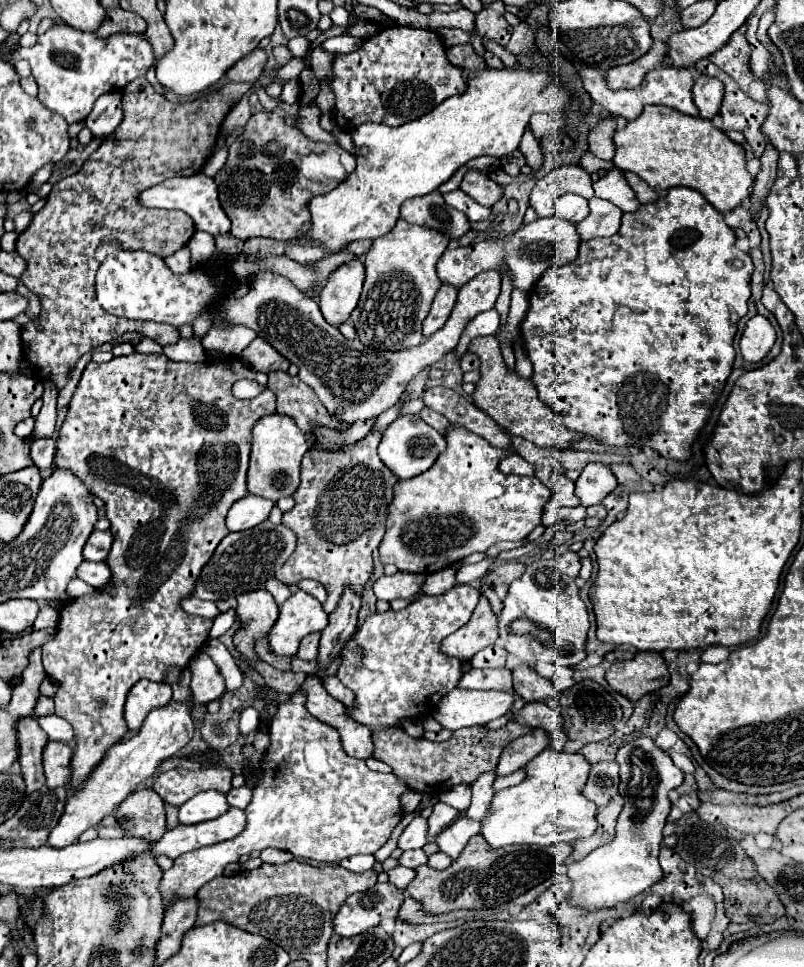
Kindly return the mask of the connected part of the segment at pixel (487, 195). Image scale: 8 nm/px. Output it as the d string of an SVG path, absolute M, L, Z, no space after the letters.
M467 170L461 182L461 190L483 206L493 206L503 196L503 186L481 170Z

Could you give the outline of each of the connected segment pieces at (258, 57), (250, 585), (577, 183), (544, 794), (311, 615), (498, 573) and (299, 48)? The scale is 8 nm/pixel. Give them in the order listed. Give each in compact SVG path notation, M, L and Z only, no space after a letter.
M255 48L243 60L239 60L229 72L227 78L231 82L257 82L259 76L263 74L263 66L267 62L267 54L261 48Z
M269 520L257 524L255 528L227 534L215 548L211 560L203 566L195 582L193 594L201 600L217 602L217 600L231 600L239 594L257 590L265 586L265 582L273 578L275 570L285 564L285 560L293 554L295 544L297 544L297 536L291 528L283 524L275 526Z
M561 166L541 178L529 198L529 206L537 212L539 218L555 214L555 200L567 192L579 194L583 198L593 198L591 178L581 166Z
M545 748L539 752L525 770L525 780L517 786L503 788L493 796L491 816L483 822L481 834L491 848L507 844L555 844L573 842L577 838L591 836L597 828L597 806L581 794L581 788L589 776L589 762L583 754L557 752Z
M295 590L281 606L279 618L267 640L271 650L281 656L295 656L303 636L321 632L327 626L327 612L321 602L305 590Z
M511 560L511 562L499 564L497 568L493 568L491 572L485 574L485 578L481 582L481 594L489 600L491 610L495 614L499 614L503 610L503 600L507 596L509 584L513 580L517 580L523 572L525 572L525 564Z
M291 38L287 48L291 50L293 58L305 58L307 56L307 50L309 50L309 40L307 38Z

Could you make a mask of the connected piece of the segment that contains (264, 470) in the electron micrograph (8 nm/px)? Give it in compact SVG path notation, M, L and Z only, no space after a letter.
M269 414L261 416L253 430L251 442L251 462L247 474L247 488L251 494L269 498L277 502L281 496L291 496L299 488L299 474L301 474L301 460L305 452L311 448L307 436L297 428L295 420L285 414Z

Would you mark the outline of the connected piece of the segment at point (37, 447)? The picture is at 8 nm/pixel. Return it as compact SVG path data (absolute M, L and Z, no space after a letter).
M43 438L37 440L31 446L31 458L35 462L35 466L45 474L47 470L53 468L53 458L55 458L55 442L53 438Z

